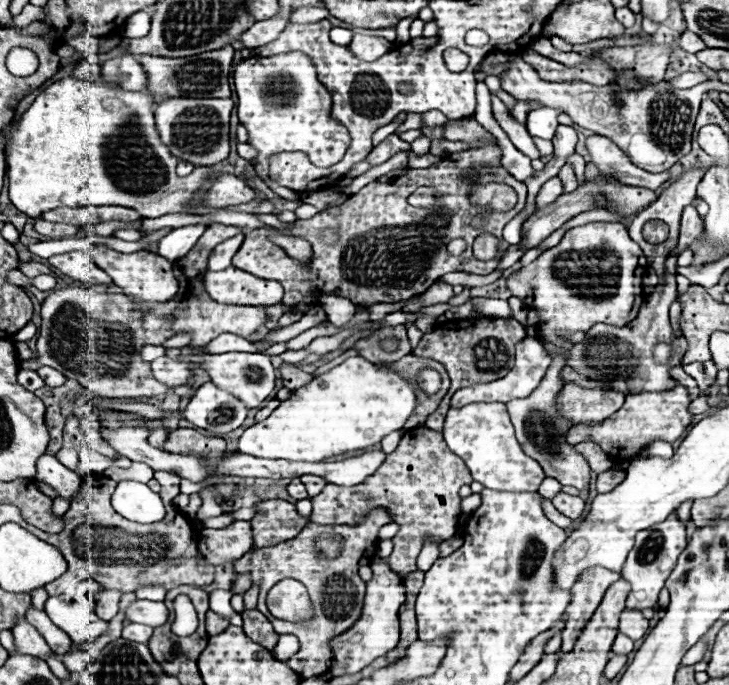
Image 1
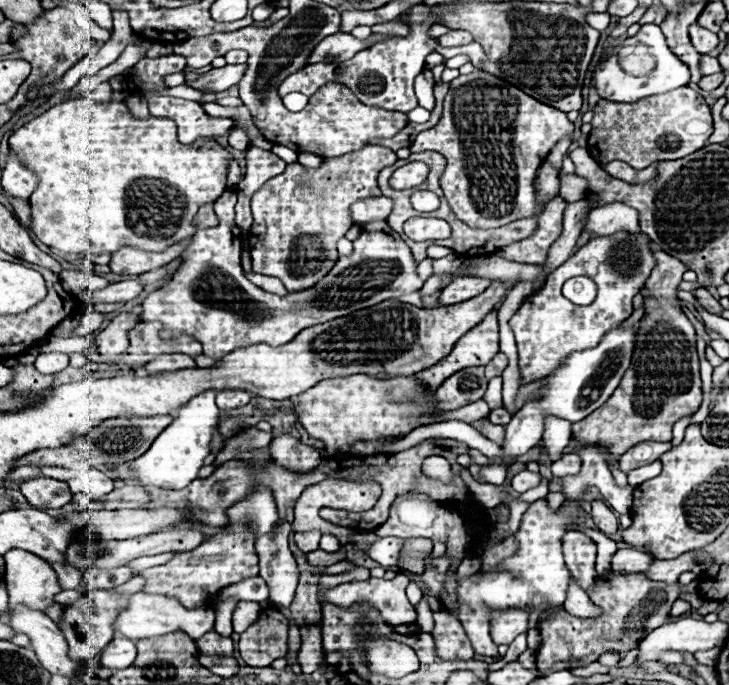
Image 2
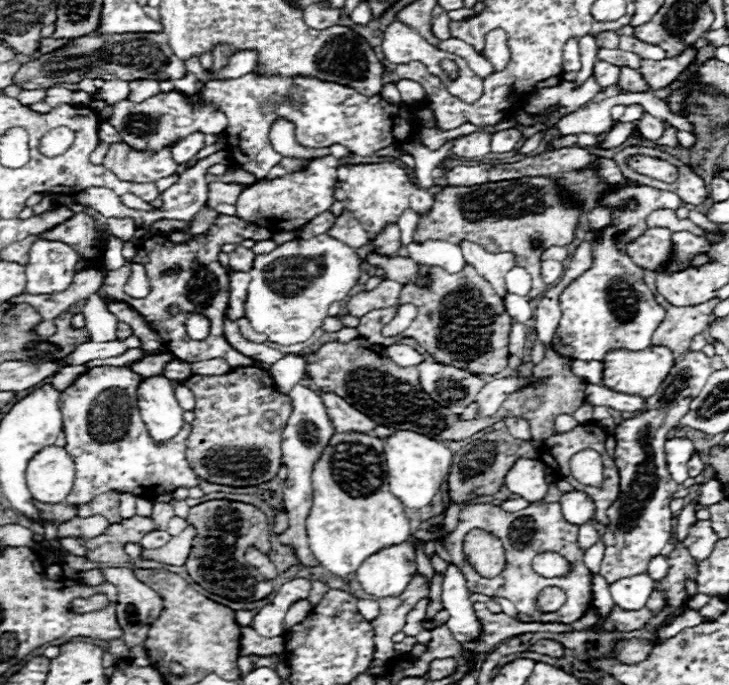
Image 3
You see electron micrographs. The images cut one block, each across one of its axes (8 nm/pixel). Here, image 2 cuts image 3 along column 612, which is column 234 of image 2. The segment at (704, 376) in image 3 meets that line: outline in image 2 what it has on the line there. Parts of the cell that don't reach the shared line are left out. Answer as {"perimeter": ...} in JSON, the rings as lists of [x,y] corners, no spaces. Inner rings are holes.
{"perimeter":[[[258,488],[248,498],[232,504],[226,510],[230,524],[222,526],[220,532],[208,536],[196,550],[176,552],[172,560],[162,566],[148,568],[140,572],[146,578],[144,592],[148,594],[164,594],[178,598],[186,608],[194,608],[198,602],[206,600],[210,594],[218,592],[222,586],[230,582],[238,582],[248,576],[258,574],[258,554],[256,554],[256,538],[262,534],[274,532],[278,526],[276,502],[270,488]]]}

